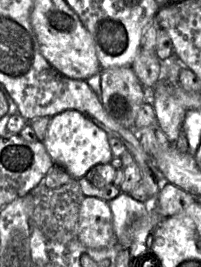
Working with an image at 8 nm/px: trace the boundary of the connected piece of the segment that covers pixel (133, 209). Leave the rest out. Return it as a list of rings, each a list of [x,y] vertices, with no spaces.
[[[120,193],[107,201],[113,215],[113,229],[116,238],[126,231],[126,227],[134,220],[145,216],[151,208],[149,204],[133,199],[128,193]]]

